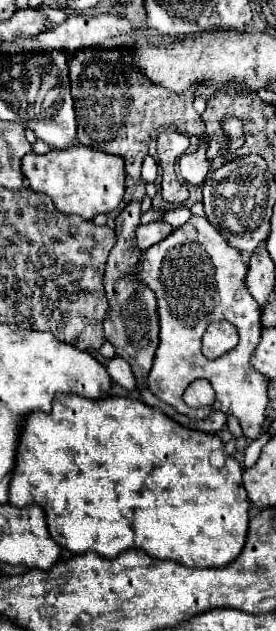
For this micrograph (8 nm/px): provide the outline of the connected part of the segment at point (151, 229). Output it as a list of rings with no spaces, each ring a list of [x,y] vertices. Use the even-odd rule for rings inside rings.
[[[153,221],[153,223],[147,223],[147,225],[139,225],[137,231],[135,231],[137,233],[137,247],[139,247],[139,251],[145,251],[151,245],[159,243],[171,231],[173,231],[173,227],[169,223],[165,223],[165,221]]]

